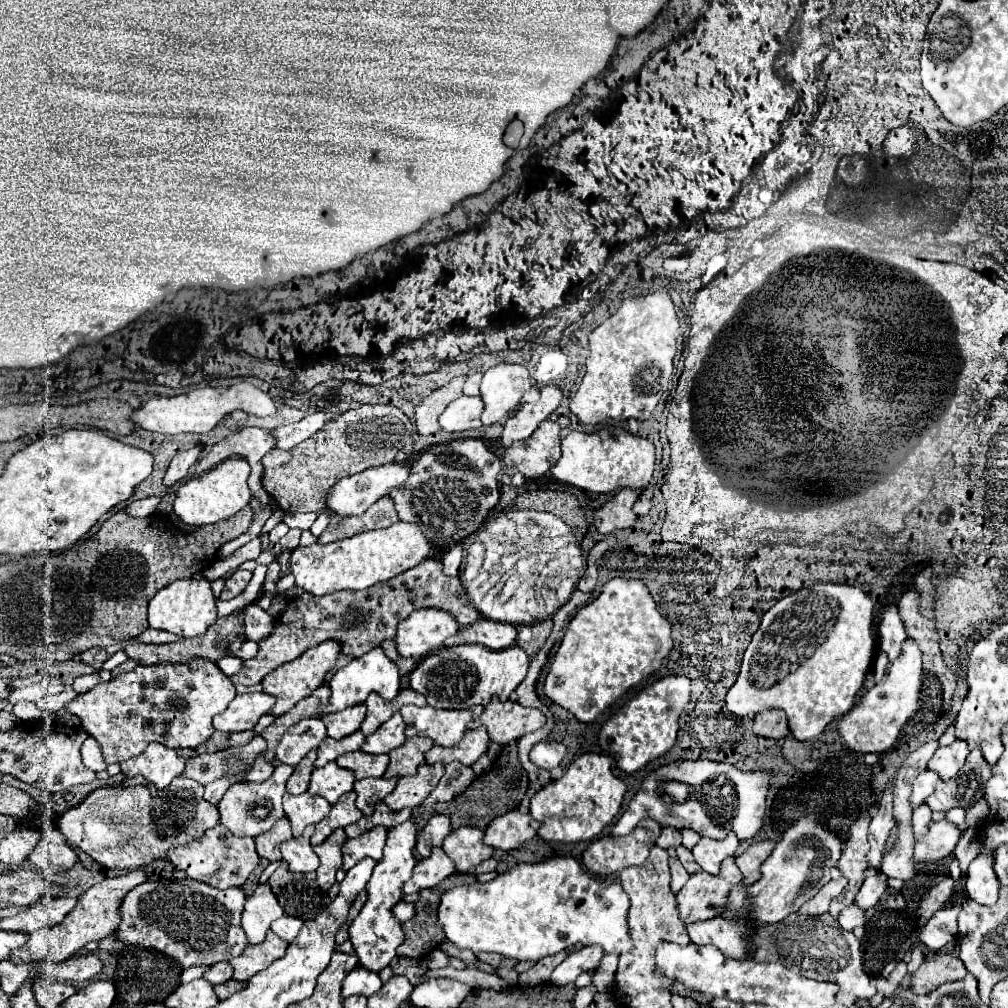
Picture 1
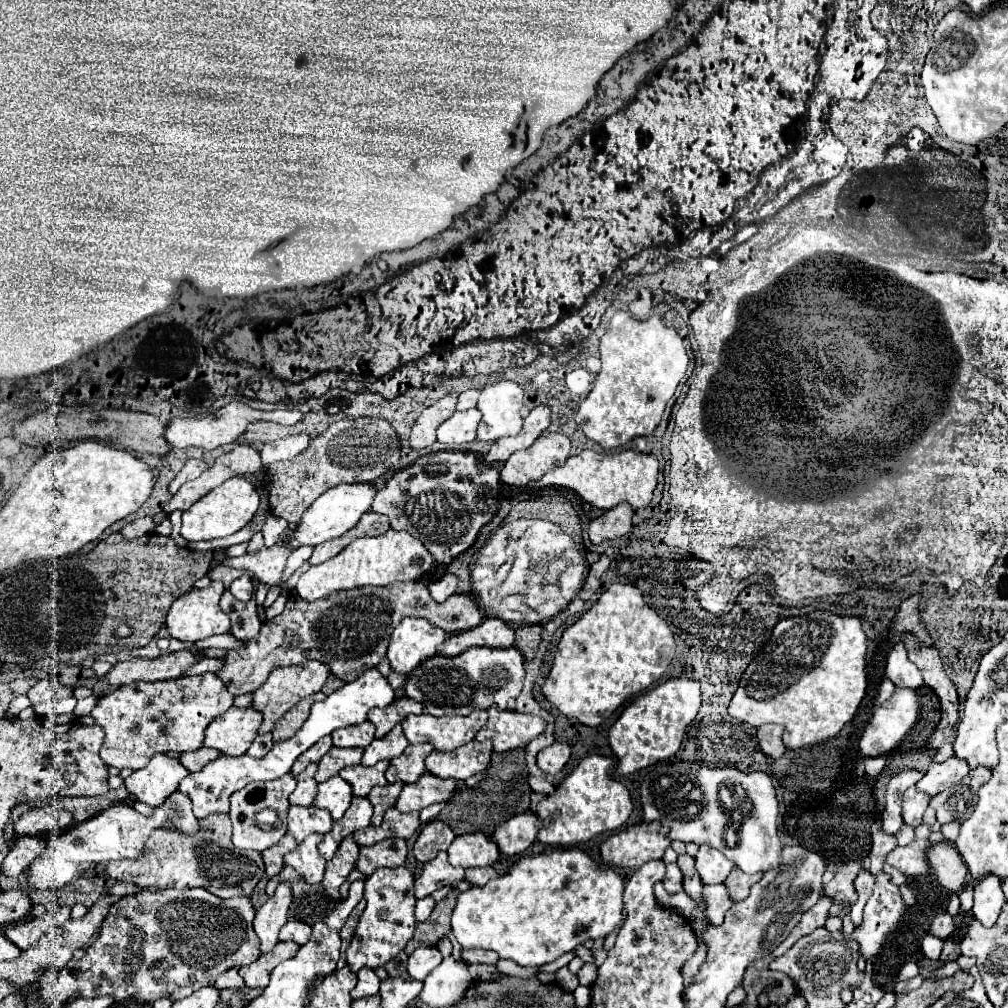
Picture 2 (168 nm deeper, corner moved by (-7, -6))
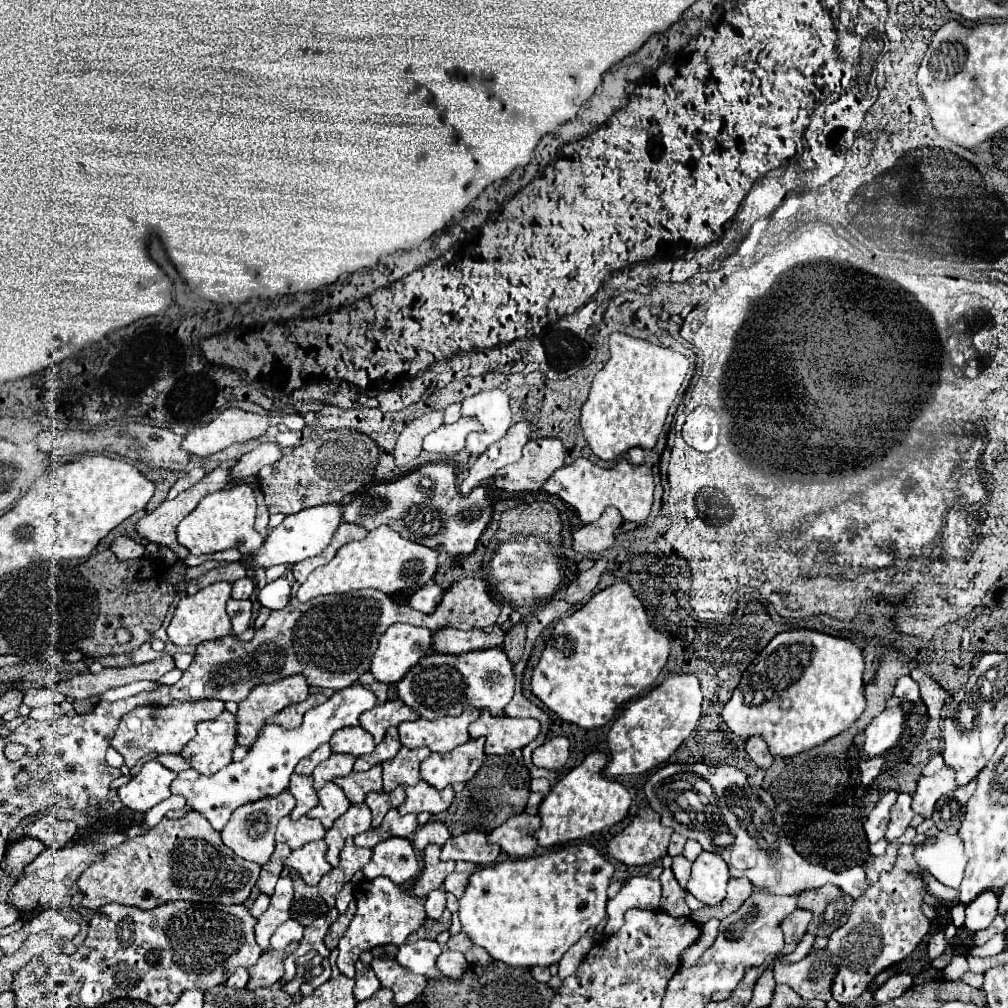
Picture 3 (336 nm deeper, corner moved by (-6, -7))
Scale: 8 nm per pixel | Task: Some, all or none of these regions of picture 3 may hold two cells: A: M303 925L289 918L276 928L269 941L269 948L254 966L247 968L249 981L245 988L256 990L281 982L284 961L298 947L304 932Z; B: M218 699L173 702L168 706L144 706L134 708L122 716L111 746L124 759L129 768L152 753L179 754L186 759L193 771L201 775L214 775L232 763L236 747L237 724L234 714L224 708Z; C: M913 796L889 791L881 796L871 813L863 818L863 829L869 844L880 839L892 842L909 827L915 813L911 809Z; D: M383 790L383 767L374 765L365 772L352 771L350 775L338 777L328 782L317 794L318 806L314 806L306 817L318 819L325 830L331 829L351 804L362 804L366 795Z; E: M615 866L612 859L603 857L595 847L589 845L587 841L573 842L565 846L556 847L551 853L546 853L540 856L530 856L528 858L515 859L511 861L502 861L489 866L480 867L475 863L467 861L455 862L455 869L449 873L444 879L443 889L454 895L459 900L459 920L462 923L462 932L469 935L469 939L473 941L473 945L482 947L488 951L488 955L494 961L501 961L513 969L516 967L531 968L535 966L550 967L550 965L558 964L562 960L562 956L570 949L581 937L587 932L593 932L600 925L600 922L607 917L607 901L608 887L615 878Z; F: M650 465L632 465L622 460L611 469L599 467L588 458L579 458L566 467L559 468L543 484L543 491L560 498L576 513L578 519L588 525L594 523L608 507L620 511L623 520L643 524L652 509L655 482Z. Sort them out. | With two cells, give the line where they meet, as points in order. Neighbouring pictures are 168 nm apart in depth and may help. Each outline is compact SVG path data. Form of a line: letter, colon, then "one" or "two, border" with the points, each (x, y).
A: two, border (298, 942), (292, 941), (282, 950), (268, 949)
B: two, border (224, 710), (213, 718), (199, 722), (195, 726), (195, 734), (179, 753)
C: two, border (899, 793), (889, 808), (889, 819), (883, 832), (883, 838)
D: two, border (333, 781), (342, 792), (351, 803)
E: two, border (479, 866), (468, 878), (463, 895), (458, 899)
F: one

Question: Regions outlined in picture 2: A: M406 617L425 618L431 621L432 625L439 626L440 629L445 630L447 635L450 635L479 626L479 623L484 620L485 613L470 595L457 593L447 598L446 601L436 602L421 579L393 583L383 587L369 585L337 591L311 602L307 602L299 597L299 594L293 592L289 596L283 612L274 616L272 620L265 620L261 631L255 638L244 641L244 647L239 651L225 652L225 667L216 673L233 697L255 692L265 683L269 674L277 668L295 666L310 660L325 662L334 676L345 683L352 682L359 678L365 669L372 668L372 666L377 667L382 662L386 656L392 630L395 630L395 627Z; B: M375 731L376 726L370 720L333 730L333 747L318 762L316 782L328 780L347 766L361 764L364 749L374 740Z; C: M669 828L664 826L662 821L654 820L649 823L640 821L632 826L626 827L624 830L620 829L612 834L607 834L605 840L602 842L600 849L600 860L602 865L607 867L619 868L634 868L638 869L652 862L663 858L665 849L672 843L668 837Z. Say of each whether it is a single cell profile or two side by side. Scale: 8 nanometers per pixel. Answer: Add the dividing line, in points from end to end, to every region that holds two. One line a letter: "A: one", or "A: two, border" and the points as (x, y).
A: one
B: two, border (333, 746), (355, 746), (363, 749)
C: one

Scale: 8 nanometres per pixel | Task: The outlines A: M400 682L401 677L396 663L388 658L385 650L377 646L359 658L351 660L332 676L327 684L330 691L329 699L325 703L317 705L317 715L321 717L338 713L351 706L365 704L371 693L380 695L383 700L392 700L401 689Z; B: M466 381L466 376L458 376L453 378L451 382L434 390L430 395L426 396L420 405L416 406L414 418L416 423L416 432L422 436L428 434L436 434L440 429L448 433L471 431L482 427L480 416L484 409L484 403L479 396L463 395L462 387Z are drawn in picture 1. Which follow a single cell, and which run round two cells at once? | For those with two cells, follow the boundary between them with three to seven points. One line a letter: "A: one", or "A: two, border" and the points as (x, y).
A: one
B: two, border (462, 395), (454, 399), (439, 414), (438, 423), (441, 427)

